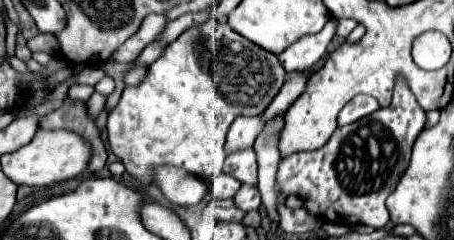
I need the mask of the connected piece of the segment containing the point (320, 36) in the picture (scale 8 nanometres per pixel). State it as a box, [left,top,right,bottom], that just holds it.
[278,17,338,72]

